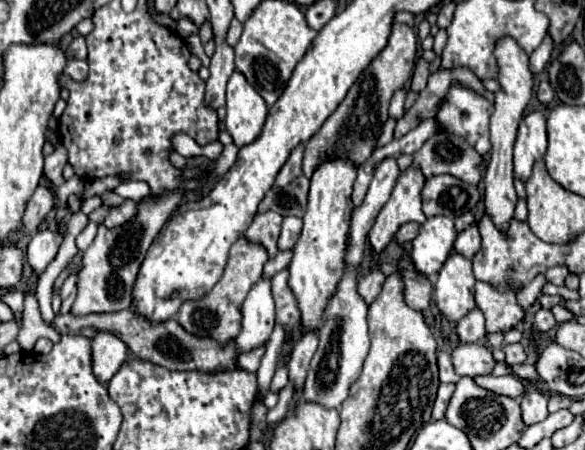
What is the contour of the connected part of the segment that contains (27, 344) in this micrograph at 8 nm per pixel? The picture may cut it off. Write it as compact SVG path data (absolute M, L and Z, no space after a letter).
M25 295L23 325L21 325L17 343L19 343L19 347L21 347L23 351L33 351L35 339L39 339L39 337L47 337L47 339L51 339L53 343L59 341L59 333L57 333L51 325L45 325L45 323L43 323L35 295Z

